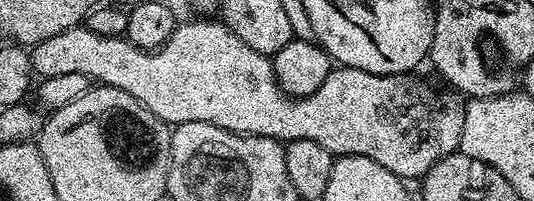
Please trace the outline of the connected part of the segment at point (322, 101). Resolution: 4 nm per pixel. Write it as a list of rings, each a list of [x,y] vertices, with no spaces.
[[[193,19],[197,20],[178,23],[171,38],[167,38],[167,42],[156,50],[137,48],[128,38],[103,38],[84,26],[63,30],[63,34],[55,34],[32,45],[33,71],[41,78],[87,74],[90,82],[131,94],[131,98],[147,106],[155,118],[170,126],[183,122],[207,122],[228,132],[238,132],[241,136],[266,136],[282,142],[319,142],[319,146],[332,152],[334,157],[366,156],[409,182],[424,177],[435,162],[461,147],[466,101],[456,90],[436,92],[431,85],[416,80],[413,74],[380,76],[367,70],[337,66],[327,74],[327,82],[323,82],[315,94],[289,96],[277,84],[270,57],[259,50],[251,50],[251,46],[247,46],[247,42],[243,42],[243,38],[236,36],[220,19]]]

